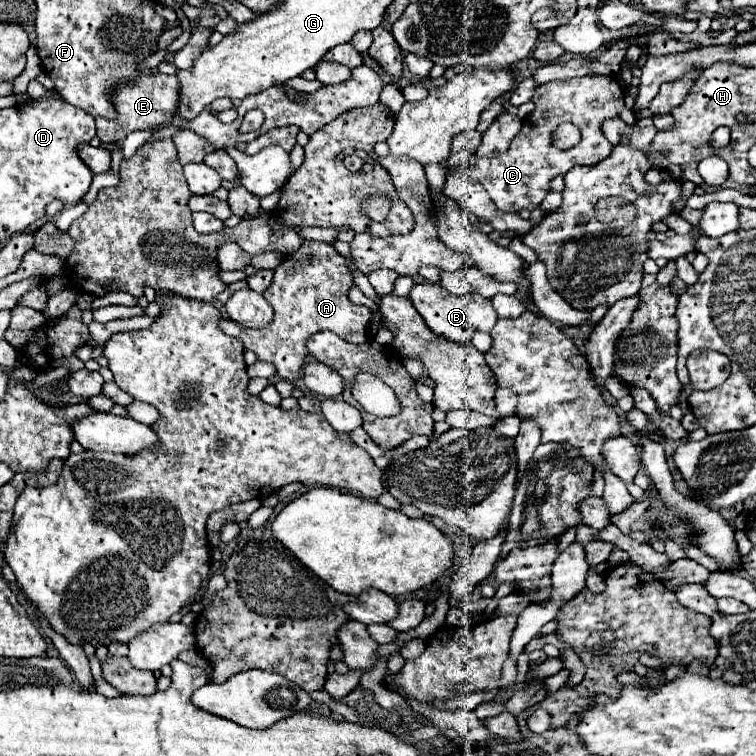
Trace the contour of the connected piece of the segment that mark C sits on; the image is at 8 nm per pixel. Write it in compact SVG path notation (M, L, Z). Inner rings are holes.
M578 77L570 81L552 81L546 85L538 85L534 89L532 103L534 111L524 117L522 129L514 137L510 149L506 153L498 153L498 157L478 157L474 165L466 169L468 177L478 181L494 201L496 209L518 213L520 209L536 209L550 189L550 179L556 175L566 175L574 165L594 165L608 157L612 145L606 141L602 133L602 121L610 117L620 117L620 111L626 107L624 103L626 89L620 79L614 77ZM572 123L580 129L580 143L570 149L558 149L552 143L552 133L558 125Z

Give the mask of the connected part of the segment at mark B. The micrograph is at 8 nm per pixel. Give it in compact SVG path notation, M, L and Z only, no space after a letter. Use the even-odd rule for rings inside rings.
M416 283L410 291L410 301L414 303L416 311L424 317L426 325L450 341L458 341L464 345L472 343L472 337L476 331L490 331L492 325L498 321L498 315L490 303L490 299L482 295L450 295L446 289L442 289L438 283Z

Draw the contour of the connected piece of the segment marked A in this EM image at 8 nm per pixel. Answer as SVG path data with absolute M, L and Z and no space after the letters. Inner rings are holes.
M312 241L304 243L296 253L288 255L276 269L274 281L264 291L264 299L274 307L274 321L264 329L246 329L230 319L222 319L220 327L230 337L244 343L244 349L254 351L260 361L268 361L276 367L276 375L286 381L296 381L309 355L306 341L316 331L328 329L348 343L366 343L368 325L372 321L372 311L364 305L354 305L348 299L348 291L354 285L352 273L346 259L330 243Z

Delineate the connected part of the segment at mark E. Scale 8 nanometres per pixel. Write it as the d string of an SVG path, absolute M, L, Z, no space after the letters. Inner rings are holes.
M140 75L134 85L124 85L114 95L114 105L118 111L116 121L108 121L98 117L96 119L96 135L102 139L102 143L118 143L128 137L132 131L140 129L156 129L164 123L172 121L174 115L178 115L178 97L180 97L180 81L172 75Z

